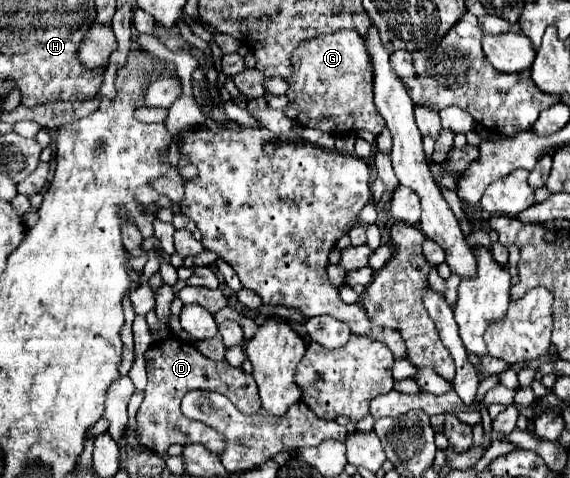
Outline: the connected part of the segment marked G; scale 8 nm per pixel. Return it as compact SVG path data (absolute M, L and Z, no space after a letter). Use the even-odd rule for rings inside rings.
M339 29L331 35L303 41L303 45L297 45L295 53L291 53L291 67L293 75L291 81L287 81L289 103L283 107L289 119L331 135L361 129L373 135L381 133L385 121L375 113L375 103L371 101L371 59L357 31Z

